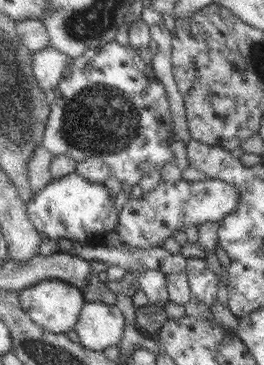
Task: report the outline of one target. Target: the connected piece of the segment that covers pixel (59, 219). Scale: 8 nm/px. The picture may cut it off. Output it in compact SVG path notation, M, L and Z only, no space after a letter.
M74 171L60 179L53 179L48 187L36 193L28 203L29 216L32 223L49 239L58 241L64 238L98 245L104 243L105 233L114 231L117 226L112 201L114 197L108 195L104 185L92 183Z

